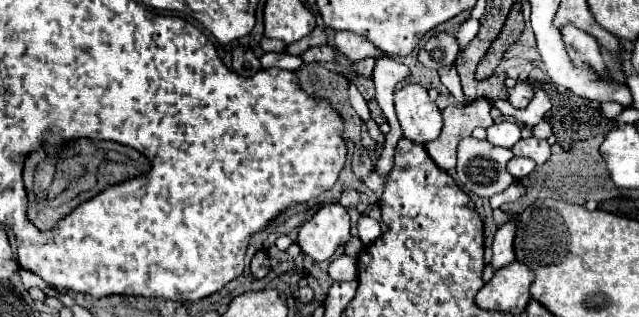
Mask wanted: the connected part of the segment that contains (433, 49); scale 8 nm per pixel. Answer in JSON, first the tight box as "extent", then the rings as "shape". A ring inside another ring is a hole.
{"extent":[419,33,459,69],"shape":[[[439,33],[433,35],[419,51],[419,61],[429,69],[441,69],[445,65],[453,65],[457,55],[459,55],[457,37],[449,33]]]}

